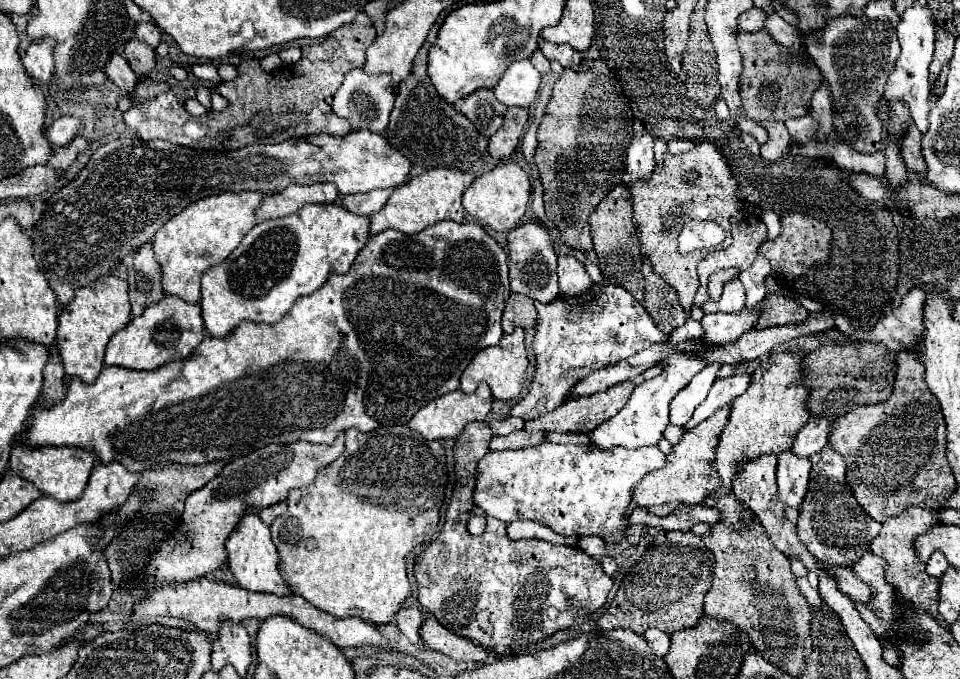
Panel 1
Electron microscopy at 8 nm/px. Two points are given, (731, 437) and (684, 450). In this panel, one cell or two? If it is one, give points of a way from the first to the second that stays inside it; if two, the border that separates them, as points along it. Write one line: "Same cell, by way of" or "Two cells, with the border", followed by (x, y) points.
Two cells, with the border (720, 482), (719, 476), (712, 468), (711, 463), (715, 456), (715, 447), (717, 447), (719, 435), (723, 432), (730, 417), (730, 405)

